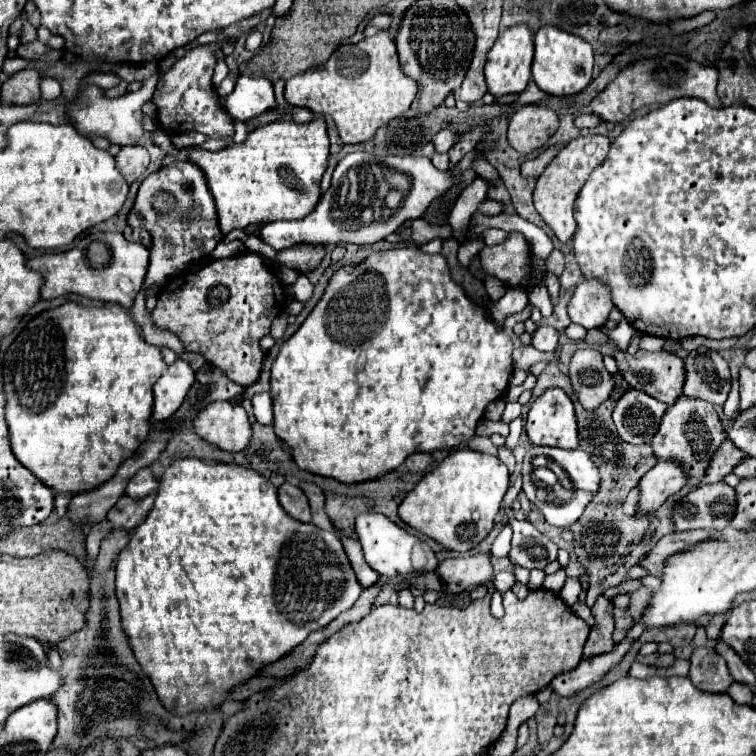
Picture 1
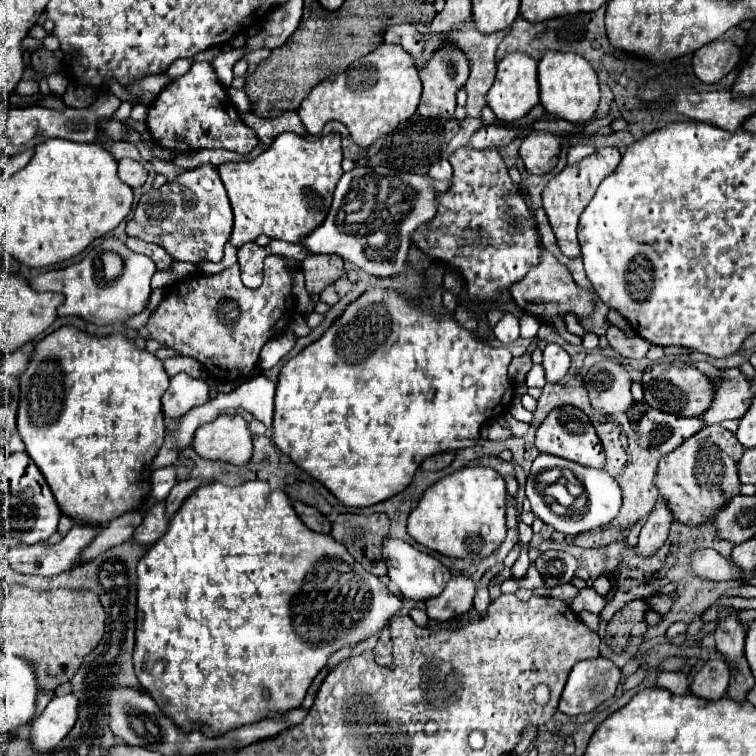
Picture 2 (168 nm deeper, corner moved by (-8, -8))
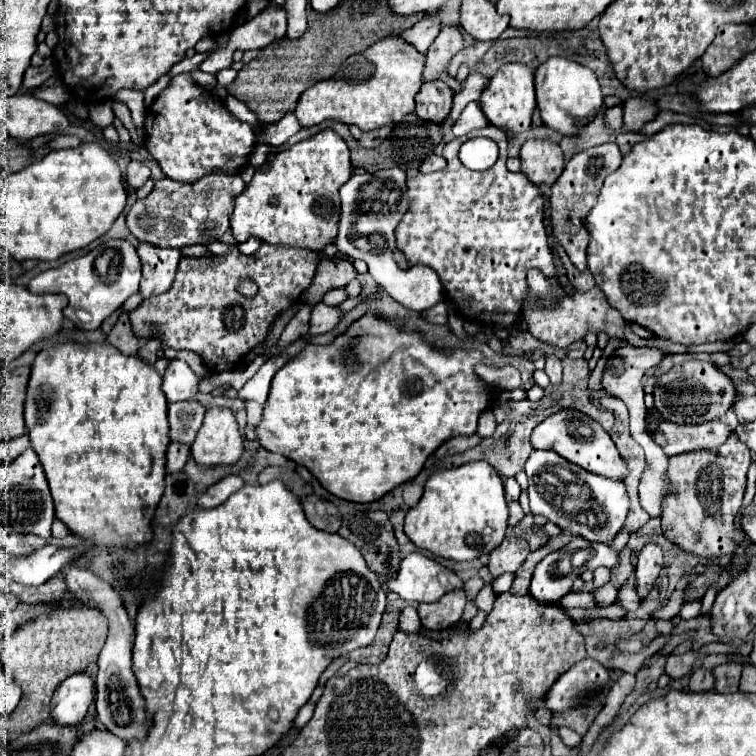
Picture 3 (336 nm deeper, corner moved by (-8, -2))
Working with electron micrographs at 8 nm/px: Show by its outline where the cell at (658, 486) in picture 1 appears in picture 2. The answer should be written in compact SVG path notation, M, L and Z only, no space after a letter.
M657 500L653 510L647 514L647 520L641 528L639 542L637 542L637 552L641 554L653 554L663 546L669 534L669 526L673 524L673 510L665 500Z

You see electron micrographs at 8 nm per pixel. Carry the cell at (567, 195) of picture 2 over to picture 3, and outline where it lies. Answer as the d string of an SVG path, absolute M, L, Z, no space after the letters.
M603 144L603 146L595 146L589 150L583 150L579 154L575 154L563 174L557 178L557 182L551 186L551 226L553 226L553 234L559 240L559 244L565 248L565 252L569 254L573 266L583 272L587 268L587 246L589 246L589 232L583 228L577 228L571 224L571 214L579 214L581 218L585 218L589 214L589 210L595 206L599 190L603 186L603 178L609 176L611 172L615 172L621 166L621 152L617 148L617 144Z

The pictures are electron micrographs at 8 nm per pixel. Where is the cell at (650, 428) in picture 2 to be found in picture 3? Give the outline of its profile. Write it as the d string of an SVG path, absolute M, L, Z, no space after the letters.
M721 420L705 422L699 426L679 426L673 422L663 422L655 432L655 442L665 450L667 456L677 456L693 450L715 450L729 438L731 432L733 428L723 424Z

